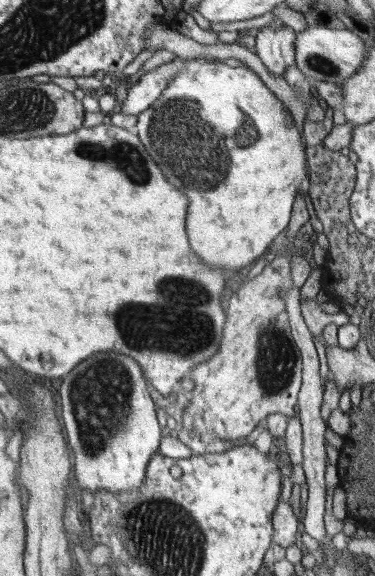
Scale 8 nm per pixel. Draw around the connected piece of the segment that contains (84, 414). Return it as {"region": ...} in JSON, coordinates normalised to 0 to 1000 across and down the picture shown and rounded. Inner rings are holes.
{"region":[[[261,611],[213,628],[160,667],[160,726],[197,783],[211,851],[325,856],[381,847],[400,793],[424,785],[432,753],[379,635],[309,611]]]}

